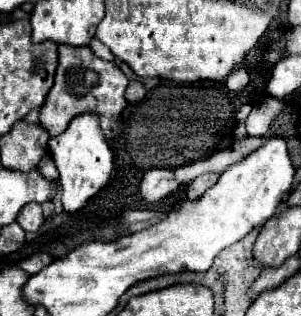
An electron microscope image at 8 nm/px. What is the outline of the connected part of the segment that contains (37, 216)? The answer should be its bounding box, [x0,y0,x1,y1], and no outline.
[17,202,45,232]

